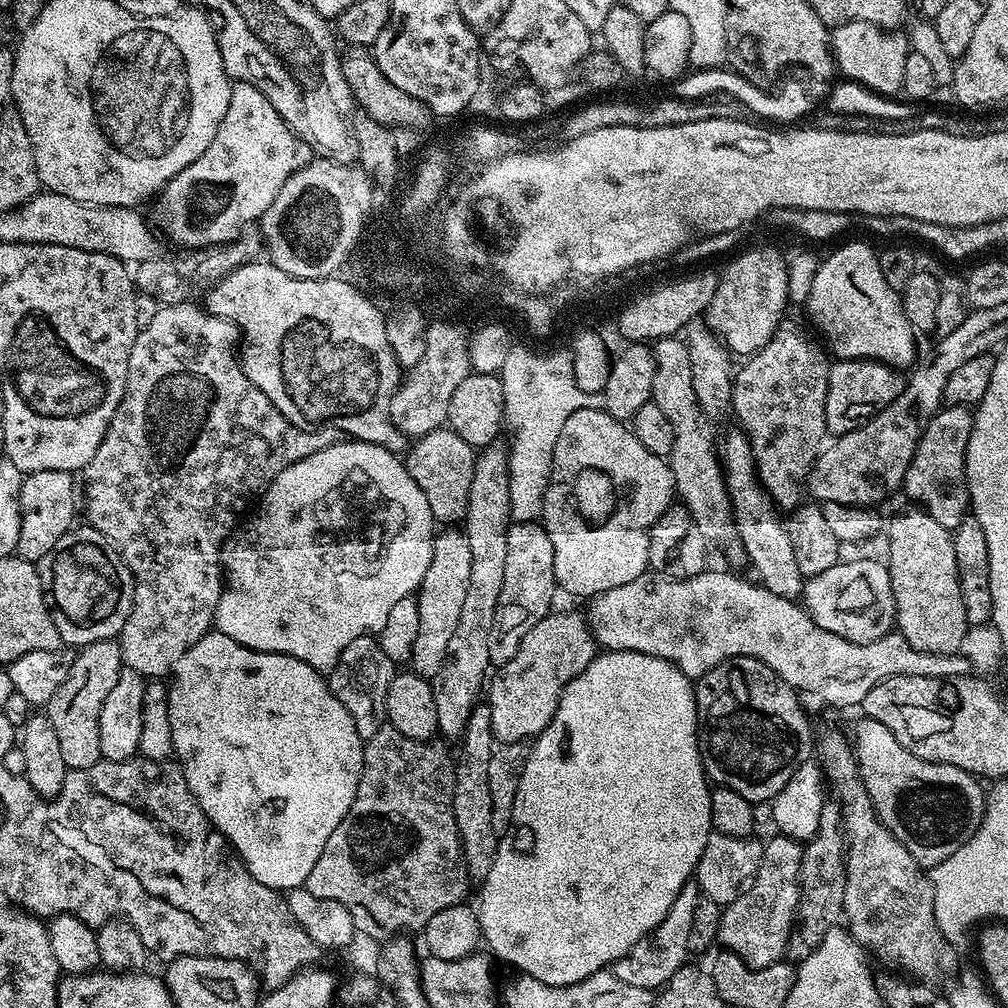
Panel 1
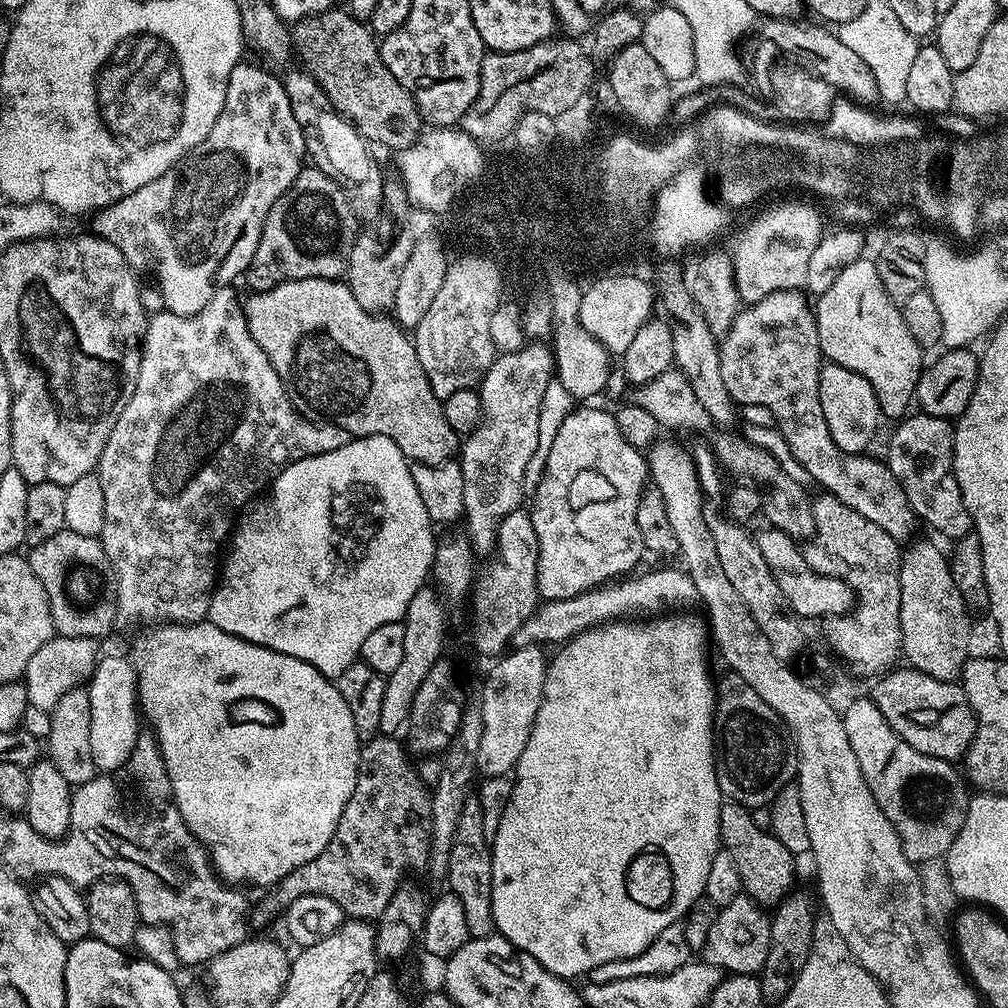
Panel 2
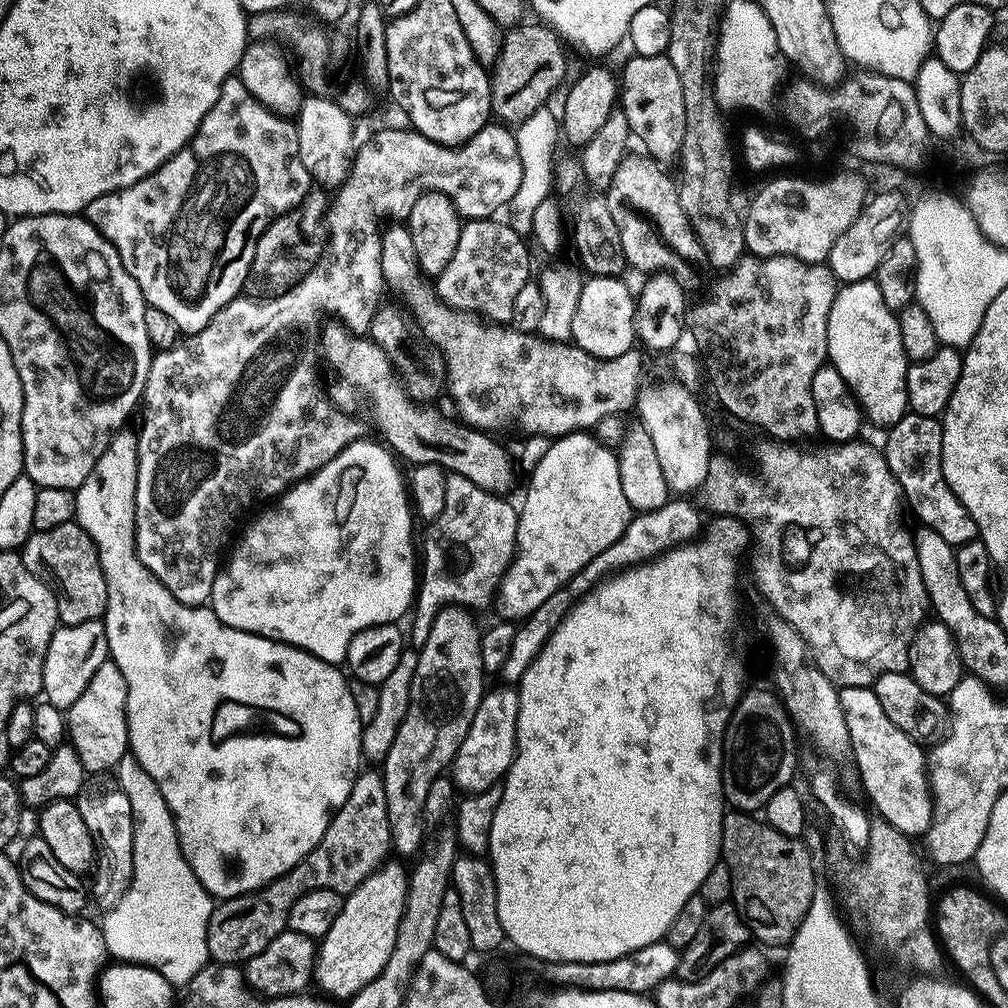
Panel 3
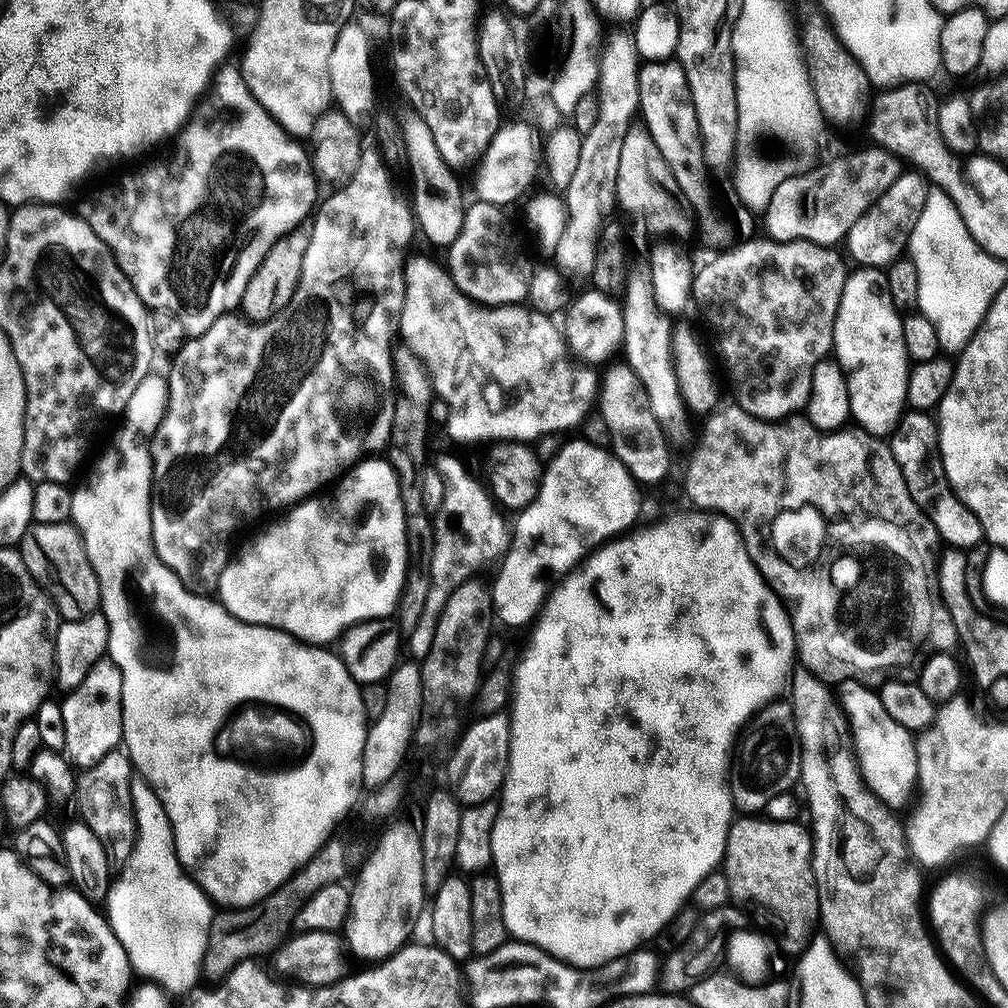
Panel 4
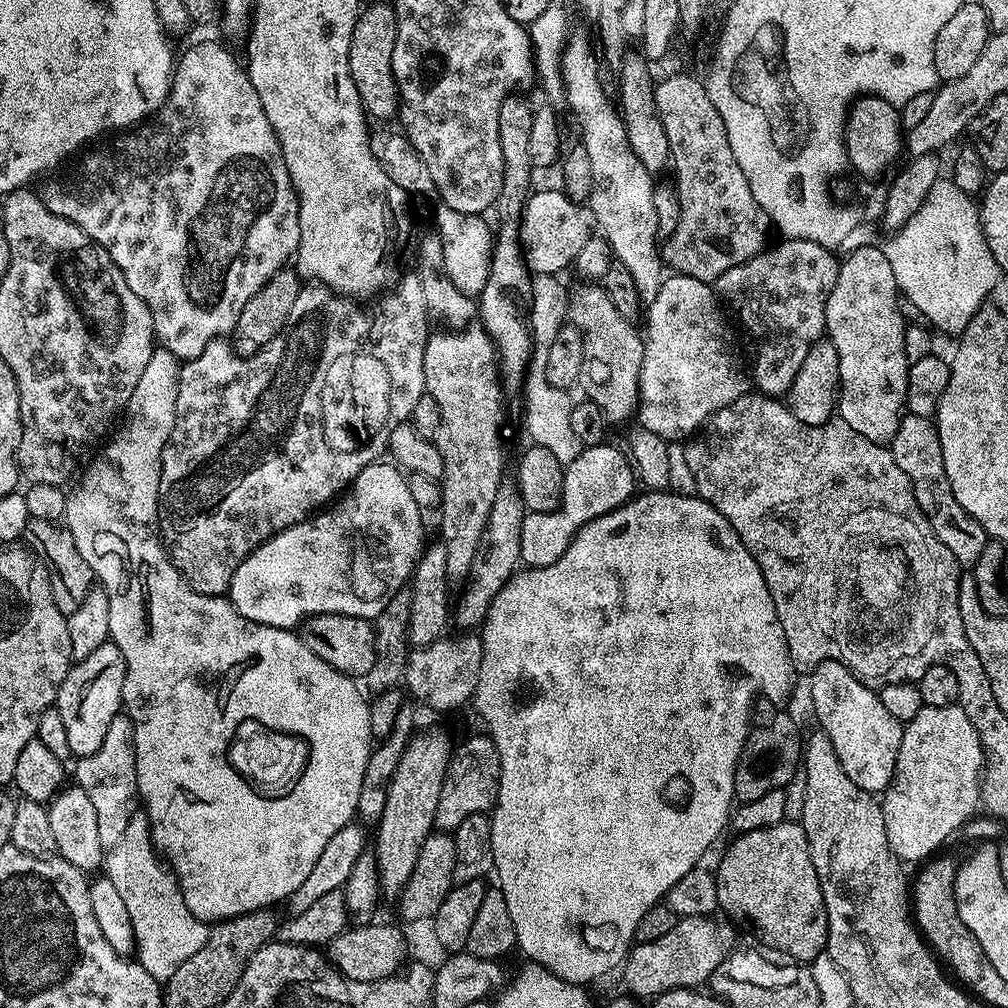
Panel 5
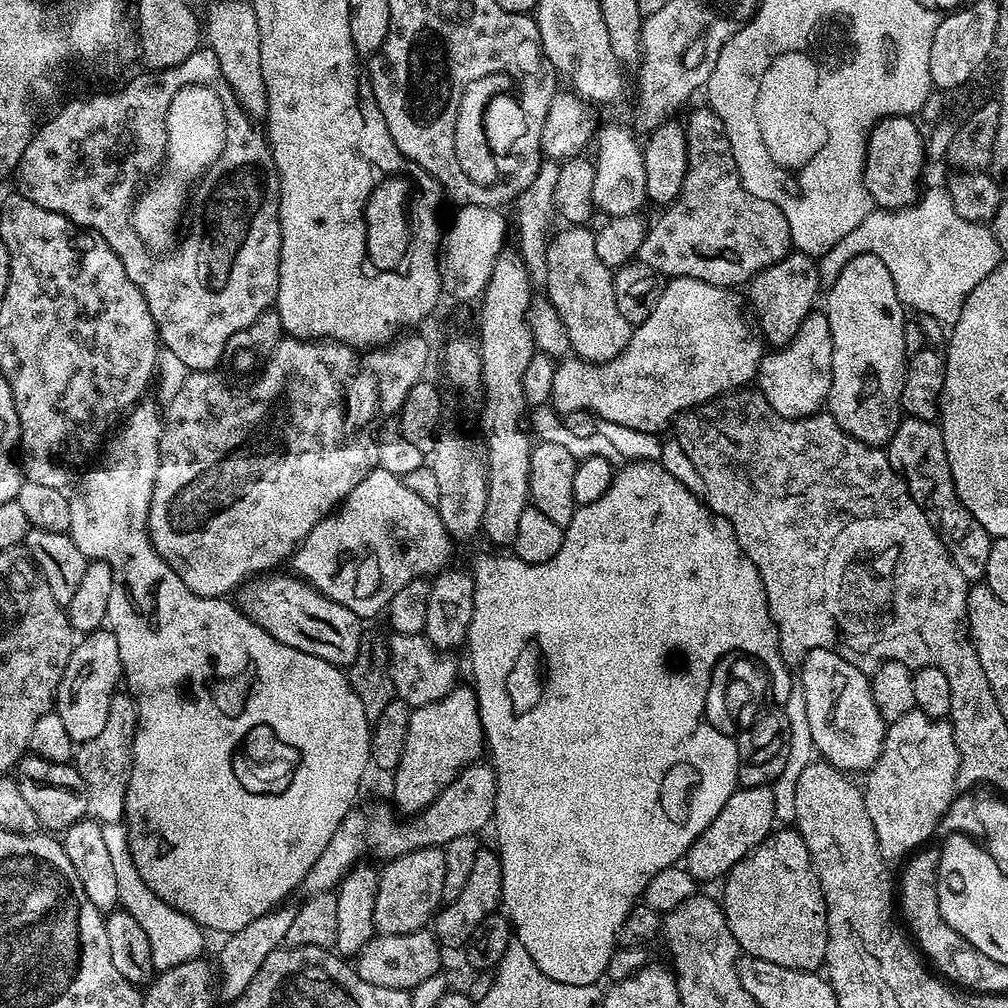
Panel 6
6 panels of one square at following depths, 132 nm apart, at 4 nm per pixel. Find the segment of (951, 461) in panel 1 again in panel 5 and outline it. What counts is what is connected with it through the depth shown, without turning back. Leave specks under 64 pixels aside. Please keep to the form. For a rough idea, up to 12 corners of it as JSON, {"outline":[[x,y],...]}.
{"outline":[[901,415],[898,470],[938,542],[961,566],[990,537],[954,498],[927,416]]}

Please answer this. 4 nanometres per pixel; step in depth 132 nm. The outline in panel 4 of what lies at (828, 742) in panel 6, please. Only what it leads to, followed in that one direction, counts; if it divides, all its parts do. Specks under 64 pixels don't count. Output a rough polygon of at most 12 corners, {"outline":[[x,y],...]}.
{"outline":[[841,679],[838,703],[864,783],[900,810],[916,742],[879,691]]}

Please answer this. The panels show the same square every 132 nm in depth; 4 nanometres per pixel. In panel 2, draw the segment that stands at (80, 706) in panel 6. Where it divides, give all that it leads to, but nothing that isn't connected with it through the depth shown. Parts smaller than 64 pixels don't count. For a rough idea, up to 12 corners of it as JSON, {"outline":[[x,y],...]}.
{"outline":[[101,655],[86,683],[97,773],[127,765],[142,731],[131,659]]}

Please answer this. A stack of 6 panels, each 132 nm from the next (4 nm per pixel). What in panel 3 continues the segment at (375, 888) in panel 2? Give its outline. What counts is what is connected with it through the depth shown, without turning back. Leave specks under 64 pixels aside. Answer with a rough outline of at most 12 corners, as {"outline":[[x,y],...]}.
{"outline":[[361,770],[326,834],[265,888],[220,900],[209,957],[243,965],[310,890],[350,893],[389,859],[384,777]]}

